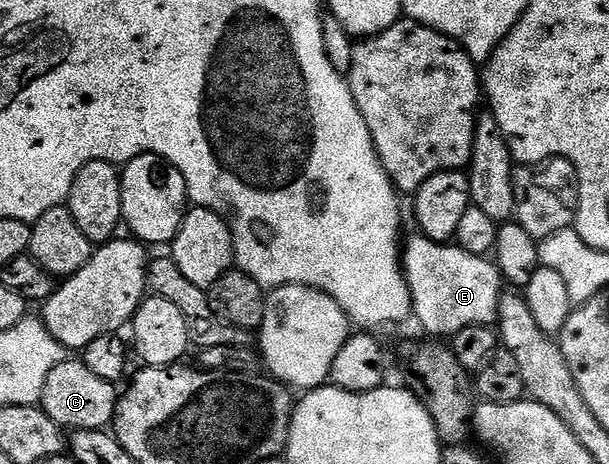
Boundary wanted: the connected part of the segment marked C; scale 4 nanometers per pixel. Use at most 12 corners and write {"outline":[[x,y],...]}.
{"outline":[[83,359],[46,373],[38,405],[64,431],[107,430],[117,386]]}

